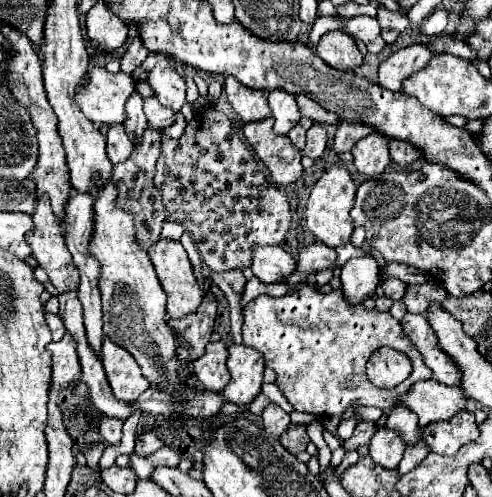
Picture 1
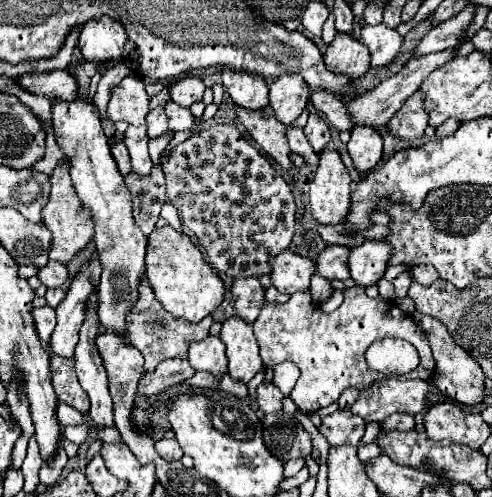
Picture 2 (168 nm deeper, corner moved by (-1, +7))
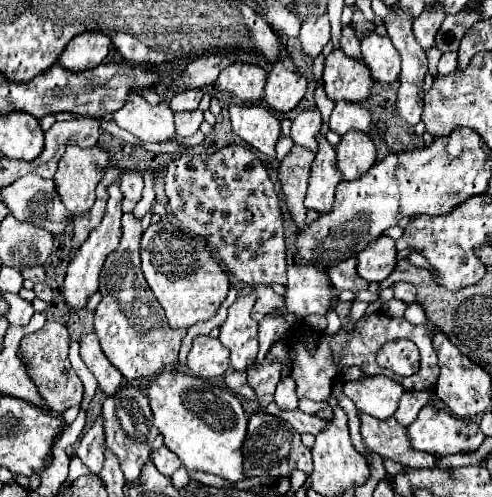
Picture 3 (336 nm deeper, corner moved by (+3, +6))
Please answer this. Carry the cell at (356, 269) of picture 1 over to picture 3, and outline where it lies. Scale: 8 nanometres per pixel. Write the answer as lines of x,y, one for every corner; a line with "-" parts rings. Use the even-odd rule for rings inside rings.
380,236
358,254
356,270
368,282
382,282
392,274
394,264
396,264
394,240
388,236

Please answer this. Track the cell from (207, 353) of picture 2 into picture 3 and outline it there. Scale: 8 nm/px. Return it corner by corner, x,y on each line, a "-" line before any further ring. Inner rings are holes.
198,336
188,354
188,368
198,378
216,378
230,368
228,356
228,348
218,338

